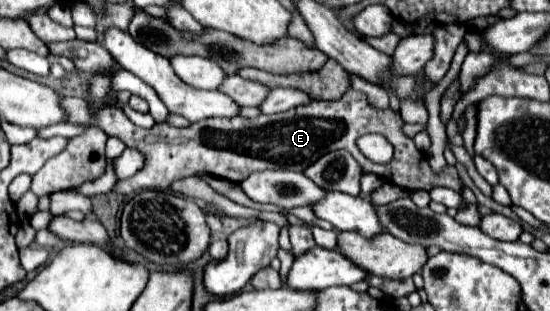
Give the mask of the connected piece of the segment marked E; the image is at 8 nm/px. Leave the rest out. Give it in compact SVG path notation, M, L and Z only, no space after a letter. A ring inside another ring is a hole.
M346 91L338 101L312 101L276 115L258 115L254 119L244 117L212 117L192 123L190 127L172 127L168 123L156 123L150 129L136 127L122 108L108 104L92 113L86 99L78 97L60 97L60 107L66 113L68 123L78 125L94 124L108 136L124 141L128 147L134 147L144 153L146 165L140 173L130 179L118 181L116 191L122 195L132 195L142 189L166 191L176 179L190 177L196 173L210 173L234 183L244 181L254 171L264 169L294 169L304 171L308 165L318 161L328 151L348 149L358 161L362 173L382 175L386 181L404 187L408 191L434 187L448 187L456 193L462 193L464 183L458 177L456 167L446 167L442 173L434 173L426 161L426 153L418 151L414 141L404 135L404 121L400 113L388 109L376 109L368 103L366 93ZM366 133L380 133L394 145L394 159L386 165L378 165L360 155L356 139Z

